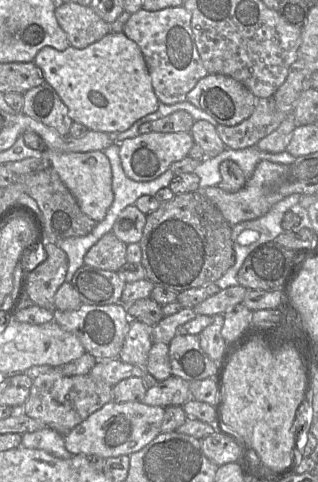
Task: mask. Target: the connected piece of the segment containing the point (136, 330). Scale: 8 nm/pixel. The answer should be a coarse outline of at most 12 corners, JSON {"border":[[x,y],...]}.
{"border":[[131,320],[119,359],[145,368],[150,328]]}

